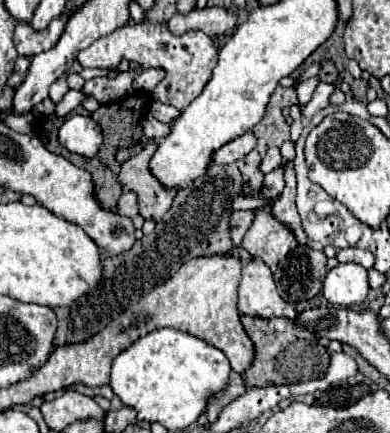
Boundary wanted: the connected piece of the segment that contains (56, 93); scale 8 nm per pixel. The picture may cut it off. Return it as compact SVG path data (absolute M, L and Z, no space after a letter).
M62 76L62 78L58 78L58 80L50 86L50 100L52 100L54 104L58 104L66 92L68 92L68 84L66 84L66 76Z

